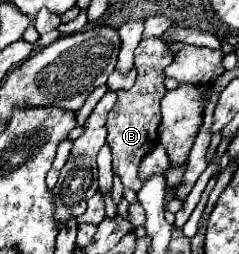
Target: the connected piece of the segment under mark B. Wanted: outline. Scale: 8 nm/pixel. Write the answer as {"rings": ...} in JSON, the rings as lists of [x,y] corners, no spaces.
{"rings":[[[149,38],[141,40],[135,50],[135,68],[137,80],[129,90],[117,92],[117,104],[107,114],[107,142],[113,150],[113,172],[121,178],[125,188],[139,192],[145,186],[145,180],[139,178],[139,164],[143,156],[157,144],[157,128],[159,128],[159,104],[165,96],[165,68],[175,60],[173,44],[165,42],[163,38]]]}

